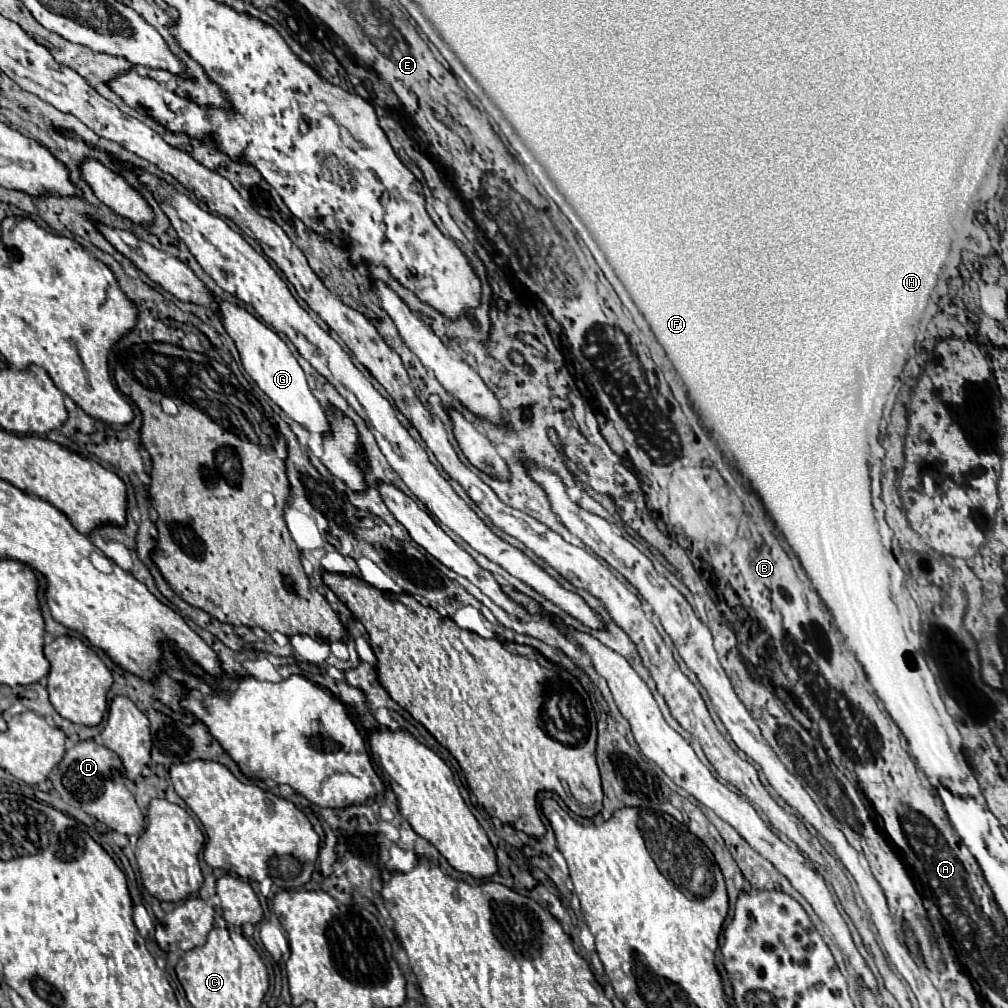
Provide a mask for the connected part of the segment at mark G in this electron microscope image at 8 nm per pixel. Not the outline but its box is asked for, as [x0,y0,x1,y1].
[217,300,331,434]

